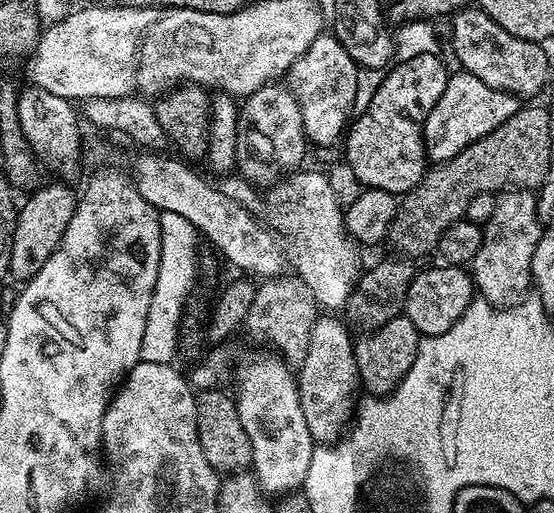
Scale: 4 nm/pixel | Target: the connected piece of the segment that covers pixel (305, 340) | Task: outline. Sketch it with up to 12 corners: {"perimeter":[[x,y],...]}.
{"perimeter":[[268,277],[243,326],[289,365],[318,308],[303,279]]}

